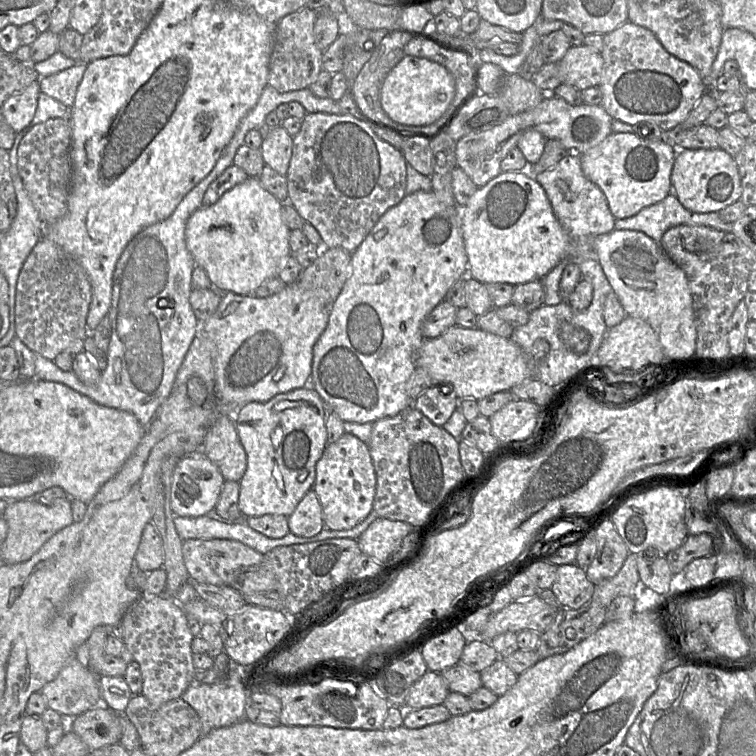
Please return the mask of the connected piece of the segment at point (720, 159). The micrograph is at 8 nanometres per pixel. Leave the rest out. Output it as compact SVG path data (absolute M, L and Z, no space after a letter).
M721 148L678 149L672 174L672 192L693 213L718 212L740 200L742 187L736 162Z

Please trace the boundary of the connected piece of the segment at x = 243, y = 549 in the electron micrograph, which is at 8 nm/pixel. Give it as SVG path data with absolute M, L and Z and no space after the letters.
M187 539L182 542L182 555L189 577L199 583L215 586L231 586L234 573L242 568L260 565L264 555L251 547L228 539Z

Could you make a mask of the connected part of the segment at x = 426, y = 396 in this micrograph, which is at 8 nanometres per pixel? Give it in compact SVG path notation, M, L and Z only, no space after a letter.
M433 385L414 399L413 406L432 423L443 426L458 408L459 402L454 390L449 395L445 395L440 386Z

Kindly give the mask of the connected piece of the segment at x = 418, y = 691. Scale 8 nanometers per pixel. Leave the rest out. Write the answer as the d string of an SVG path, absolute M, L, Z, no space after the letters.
M428 670L411 686L405 710L441 705L449 692L448 685L442 675Z

